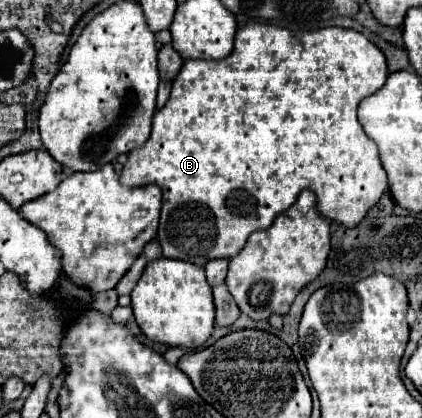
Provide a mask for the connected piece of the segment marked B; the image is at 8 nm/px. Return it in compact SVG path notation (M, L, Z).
M264 23L244 25L238 29L234 51L228 57L218 59L218 61L194 59L194 61L184 63L182 71L172 81L170 99L152 117L150 139L142 147L136 147L134 151L128 153L128 161L124 163L124 169L120 173L120 183L126 187L140 187L140 185L154 183L162 189L162 213L160 213L160 227L158 227L158 241L162 243L162 253L170 259L182 259L194 265L204 265L206 261L216 259L216 257L230 259L238 255L246 239L250 237L250 233L258 229L268 229L272 221L296 201L296 195L302 189L310 189L316 193L318 211L324 217L328 217L330 221L348 225L348 227L356 227L366 215L366 211L378 203L378 199L388 187L386 171L380 163L376 143L364 135L364 129L356 117L356 107L364 97L376 93L384 85L386 77L388 77L388 67L386 67L384 53L358 31L342 29L342 27L324 27L318 31L296 31L294 33L294 31L288 31L276 25L264 25Z

